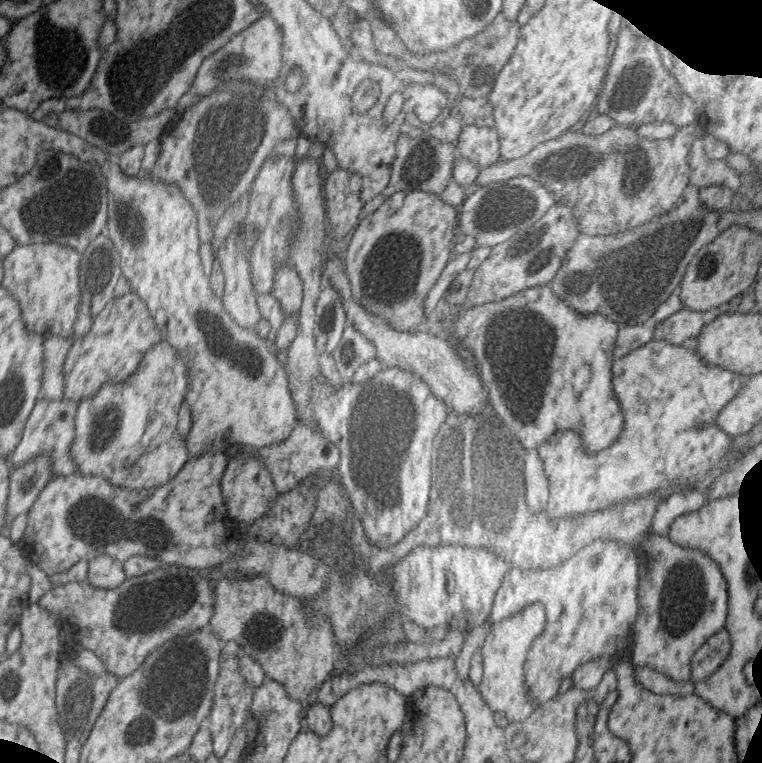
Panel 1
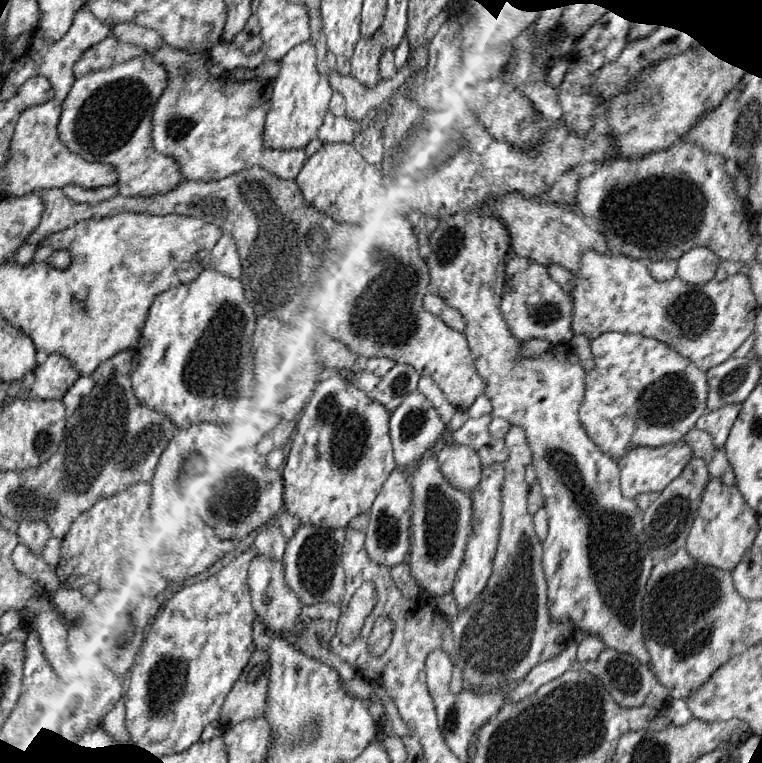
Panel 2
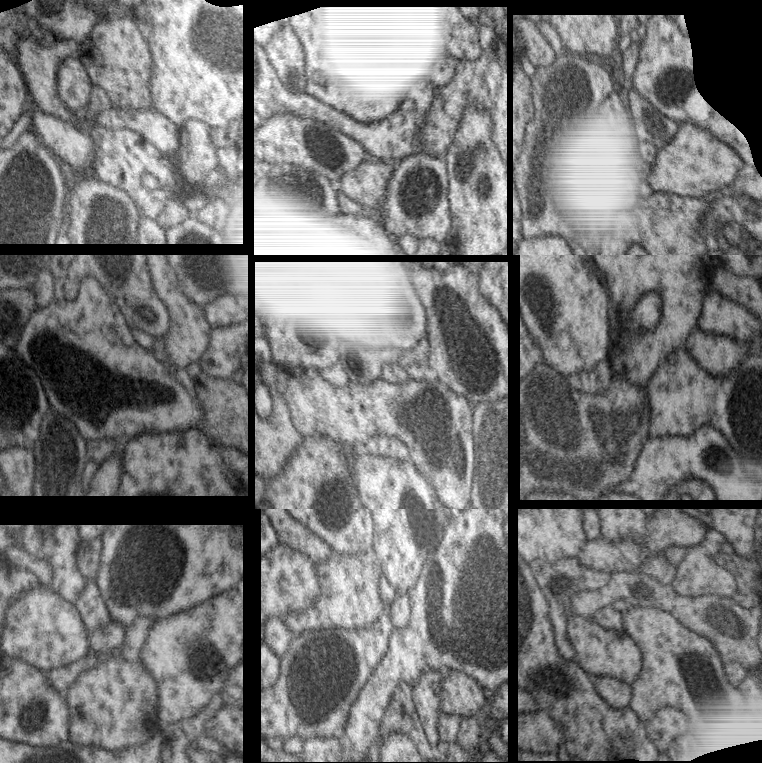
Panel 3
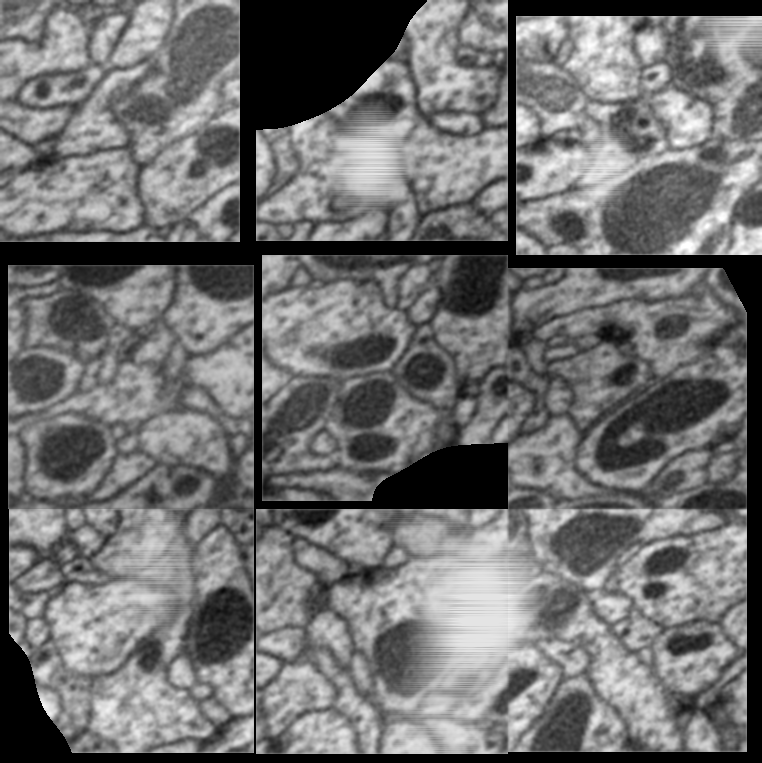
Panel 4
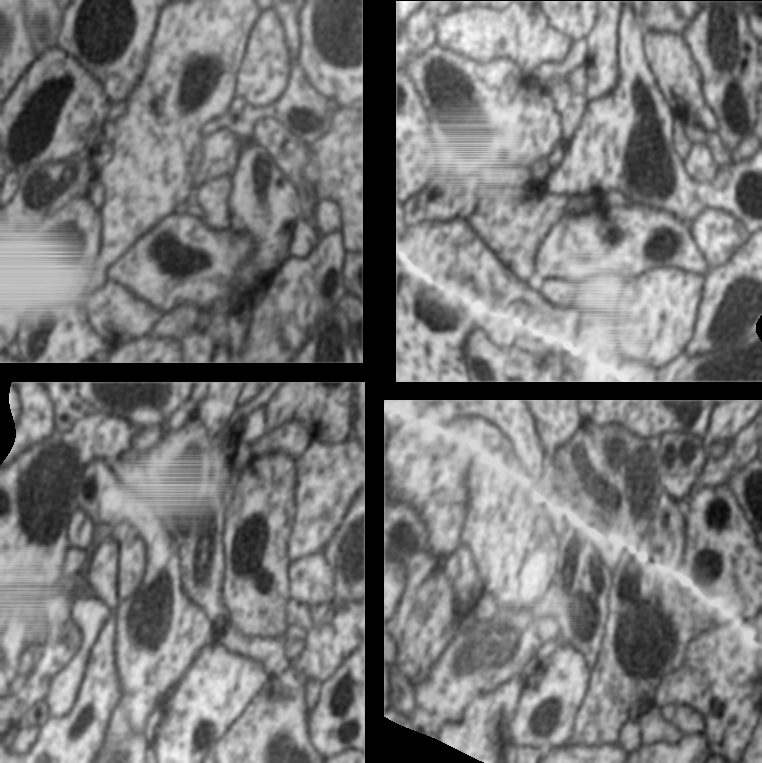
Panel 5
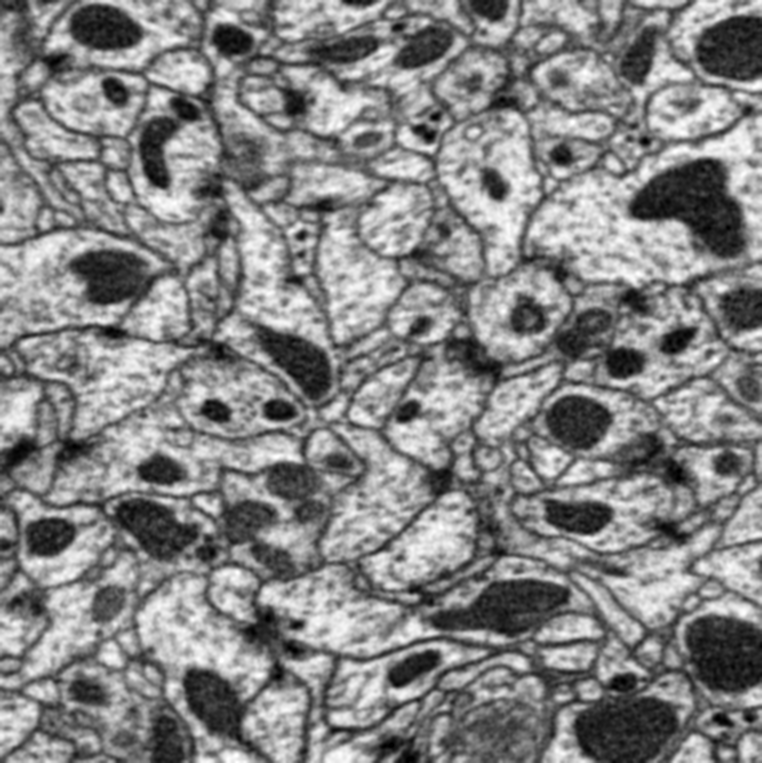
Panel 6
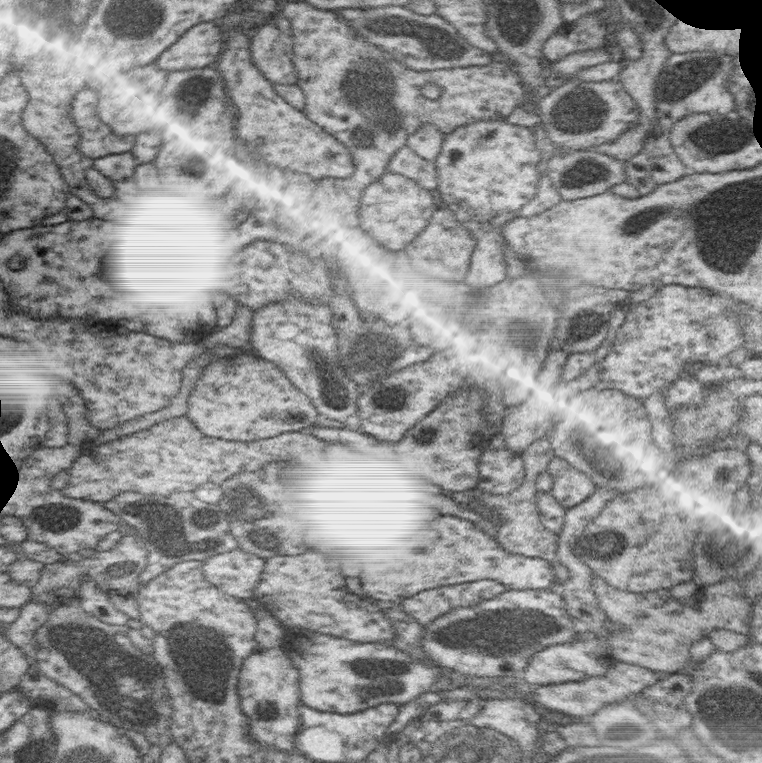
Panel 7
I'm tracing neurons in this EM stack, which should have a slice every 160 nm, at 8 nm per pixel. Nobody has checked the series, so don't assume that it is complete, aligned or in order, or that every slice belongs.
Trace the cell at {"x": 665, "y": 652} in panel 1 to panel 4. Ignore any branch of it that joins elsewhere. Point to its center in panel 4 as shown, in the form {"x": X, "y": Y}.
{"x": 378, "y": 98}

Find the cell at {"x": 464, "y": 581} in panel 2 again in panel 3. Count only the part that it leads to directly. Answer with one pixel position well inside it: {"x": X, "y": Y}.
{"x": 189, "y": 337}

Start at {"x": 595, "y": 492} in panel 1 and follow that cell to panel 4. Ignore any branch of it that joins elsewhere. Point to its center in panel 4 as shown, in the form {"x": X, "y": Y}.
{"x": 7, "y": 66}

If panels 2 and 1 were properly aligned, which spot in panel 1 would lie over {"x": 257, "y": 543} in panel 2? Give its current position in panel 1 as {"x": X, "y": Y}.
{"x": 486, "y": 175}

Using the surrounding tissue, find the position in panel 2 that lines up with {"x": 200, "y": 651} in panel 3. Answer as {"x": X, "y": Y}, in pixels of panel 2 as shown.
{"x": 697, "y": 317}

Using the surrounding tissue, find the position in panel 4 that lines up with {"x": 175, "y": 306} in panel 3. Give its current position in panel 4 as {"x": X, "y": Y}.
{"x": 46, "y": 501}

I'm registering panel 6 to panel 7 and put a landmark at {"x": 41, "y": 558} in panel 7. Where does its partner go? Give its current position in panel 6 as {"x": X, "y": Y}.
{"x": 38, "y": 584}

